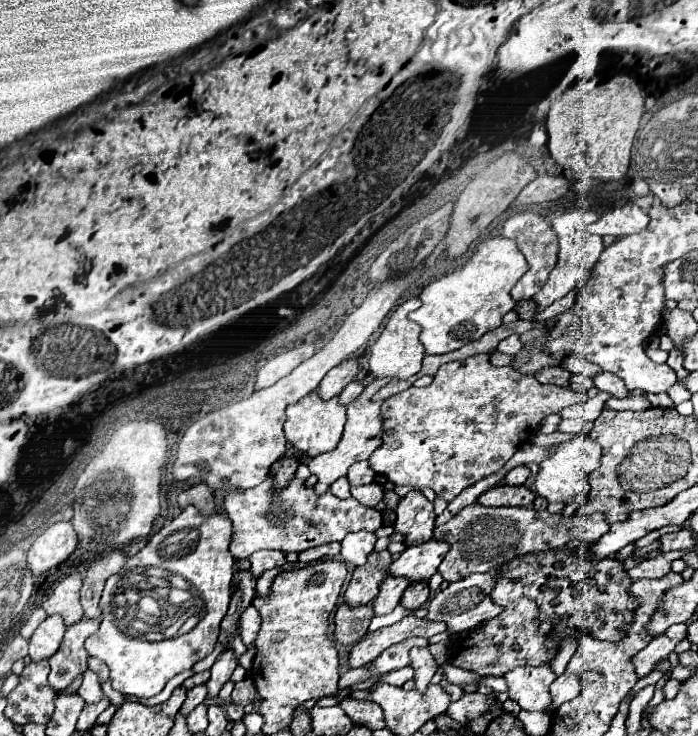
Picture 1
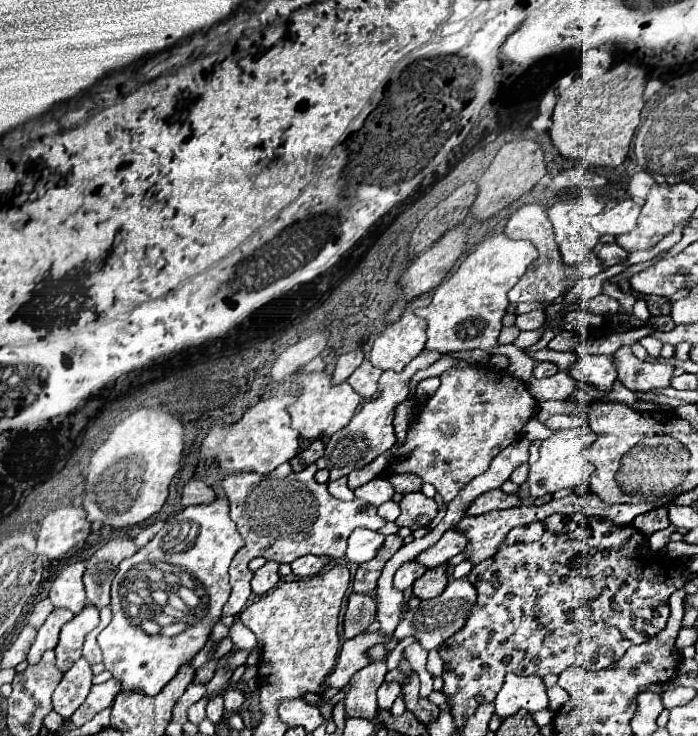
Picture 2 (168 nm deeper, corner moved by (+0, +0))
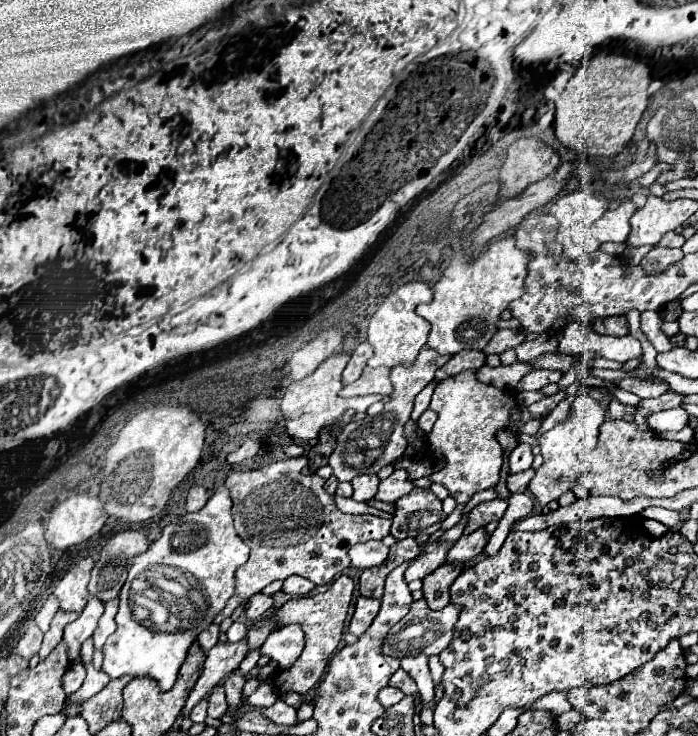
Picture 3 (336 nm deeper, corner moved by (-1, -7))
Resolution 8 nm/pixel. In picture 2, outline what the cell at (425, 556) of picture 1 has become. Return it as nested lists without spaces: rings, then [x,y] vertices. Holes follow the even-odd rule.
[[[450,529],[442,535],[442,539],[434,547],[426,549],[426,553],[420,553],[416,561],[426,565],[428,569],[438,567],[438,565],[450,561],[454,555],[462,553],[466,545],[468,545],[468,537],[458,529]]]

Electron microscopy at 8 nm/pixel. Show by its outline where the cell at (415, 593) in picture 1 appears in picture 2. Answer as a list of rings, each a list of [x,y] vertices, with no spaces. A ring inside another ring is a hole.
[[[438,565],[434,569],[428,569],[420,579],[414,581],[414,595],[418,599],[432,599],[444,593],[448,585],[448,565]]]

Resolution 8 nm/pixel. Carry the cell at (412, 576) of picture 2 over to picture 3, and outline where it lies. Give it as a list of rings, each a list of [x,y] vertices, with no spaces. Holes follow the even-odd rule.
[[[437,542],[427,544],[425,550],[423,550],[423,554],[419,554],[417,560],[407,568],[405,580],[407,582],[423,580],[431,572],[435,572],[445,562],[445,556],[447,556],[447,550],[449,548],[451,548],[451,544],[443,544],[443,542],[441,544],[437,544]]]

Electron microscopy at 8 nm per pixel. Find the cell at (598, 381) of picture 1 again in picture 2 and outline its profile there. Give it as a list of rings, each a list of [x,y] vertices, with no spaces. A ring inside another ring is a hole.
[[[580,353],[576,363],[568,367],[568,373],[582,383],[592,383],[600,391],[610,391],[618,375],[612,355]]]

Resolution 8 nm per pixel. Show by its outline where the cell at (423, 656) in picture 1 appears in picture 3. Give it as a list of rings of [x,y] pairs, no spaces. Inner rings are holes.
[[[419,652],[419,654],[413,654],[413,656],[405,656],[405,658],[401,658],[401,668],[417,682],[423,702],[425,702],[425,704],[433,702],[435,684],[433,684],[433,680],[431,680],[429,668],[427,668],[427,656],[421,654],[421,652]]]

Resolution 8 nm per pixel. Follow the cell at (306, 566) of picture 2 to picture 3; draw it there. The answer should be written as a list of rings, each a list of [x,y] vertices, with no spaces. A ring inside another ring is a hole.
[[[289,576],[283,582],[283,592],[291,594],[291,596],[305,596],[315,588],[315,584],[311,584],[311,580],[303,578],[303,576]]]

